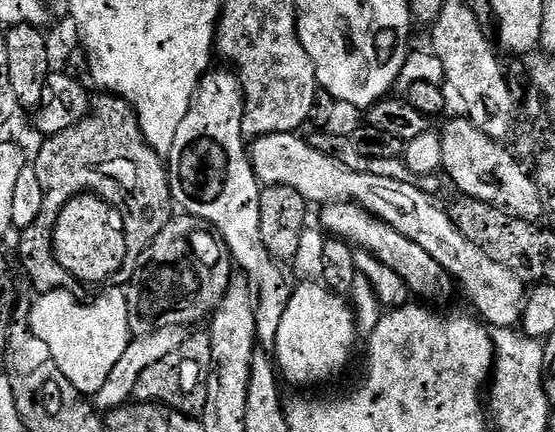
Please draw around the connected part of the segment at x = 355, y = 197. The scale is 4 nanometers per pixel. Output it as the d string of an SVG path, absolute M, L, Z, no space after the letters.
M297 132L273 133L257 138L249 146L248 152L259 185L292 187L292 191L300 191L305 201L313 204L315 201L318 207L337 201L350 201L359 205L372 216L400 231L404 239L412 239L412 243L424 247L424 251L428 251L428 255L432 255L432 259L436 259L436 263L440 263L440 267L450 274L457 288L466 292L478 308L477 316L487 326L514 329L521 322L528 296L527 286L514 281L512 271L488 259L475 243L469 242L458 230L449 212L445 208L442 210L434 202L435 198L418 188L415 182L398 182L396 179L349 170L336 159L314 150L307 138Z

